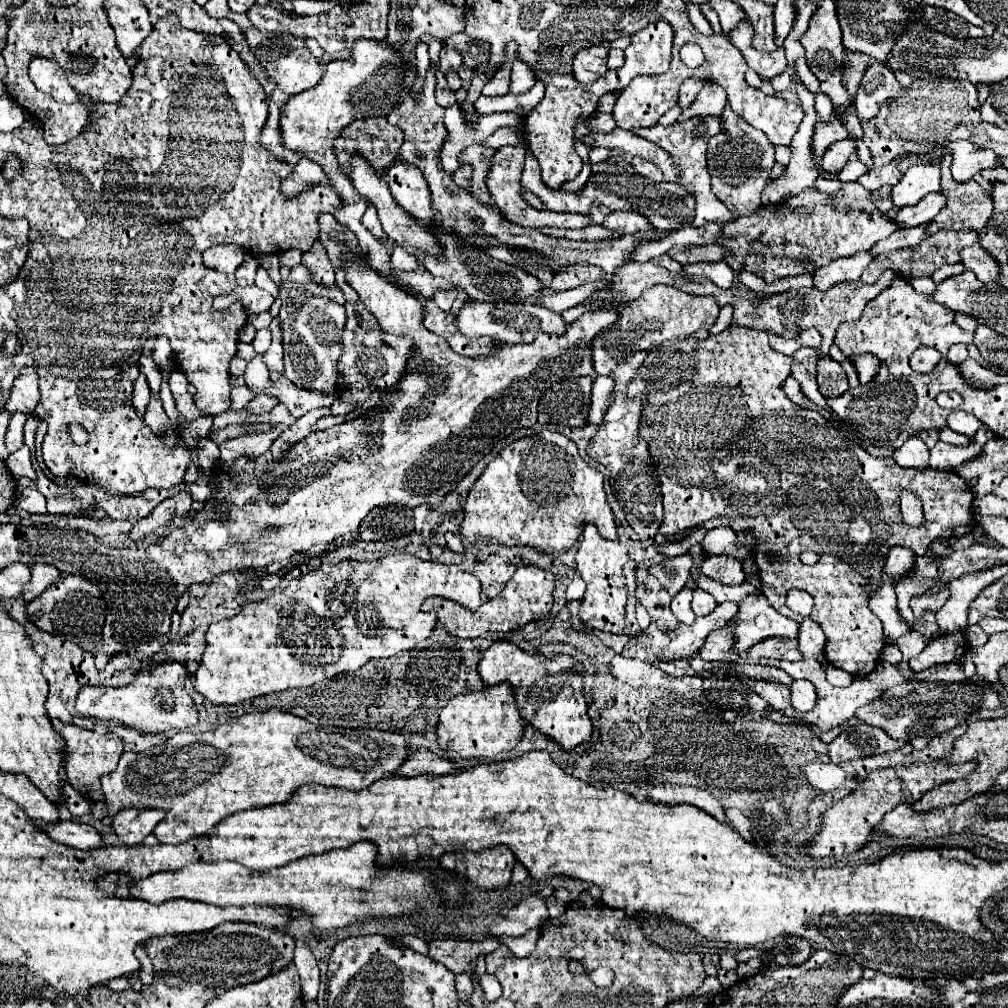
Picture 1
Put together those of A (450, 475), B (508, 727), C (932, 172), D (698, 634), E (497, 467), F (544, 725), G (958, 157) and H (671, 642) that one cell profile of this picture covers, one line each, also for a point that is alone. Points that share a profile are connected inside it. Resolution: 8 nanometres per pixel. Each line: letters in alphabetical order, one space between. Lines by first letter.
A
B
C
D H
E
F
G

